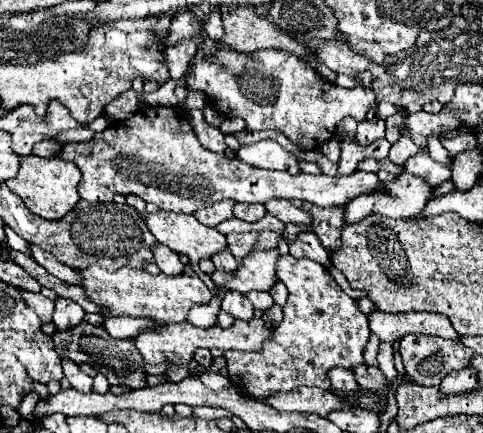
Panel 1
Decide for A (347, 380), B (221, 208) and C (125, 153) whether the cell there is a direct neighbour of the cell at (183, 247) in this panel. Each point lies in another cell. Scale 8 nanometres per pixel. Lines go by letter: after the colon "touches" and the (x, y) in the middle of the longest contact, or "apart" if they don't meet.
A: apart
B: touches (203, 223)
C: touches (177, 212)

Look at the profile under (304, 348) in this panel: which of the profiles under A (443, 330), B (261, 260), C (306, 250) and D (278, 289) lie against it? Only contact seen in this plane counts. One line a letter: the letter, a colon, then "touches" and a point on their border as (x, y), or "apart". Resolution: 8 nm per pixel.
A: touches (368, 324)
B: touches (275, 266)
C: touches (311, 259)
D: touches (287, 290)

